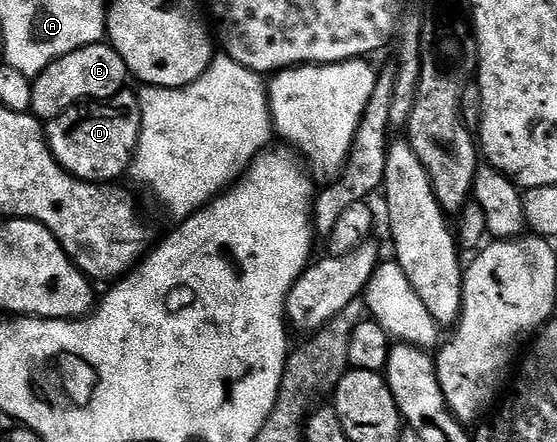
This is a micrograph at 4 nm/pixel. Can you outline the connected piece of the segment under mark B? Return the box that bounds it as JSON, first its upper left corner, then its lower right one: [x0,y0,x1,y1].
[30,41,128,121]

